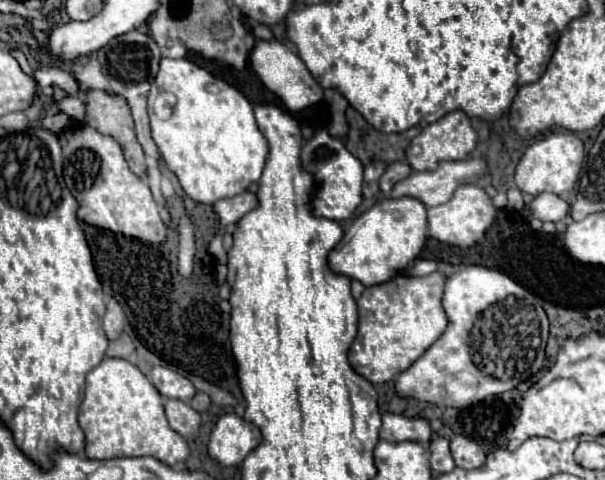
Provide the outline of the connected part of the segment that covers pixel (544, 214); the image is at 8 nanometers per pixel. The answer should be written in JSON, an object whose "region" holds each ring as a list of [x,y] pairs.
{"region":[[[542,193],[542,195],[534,197],[534,201],[530,203],[530,207],[526,211],[532,217],[538,217],[540,221],[558,223],[570,213],[570,205],[562,197],[558,197],[554,193]]]}

